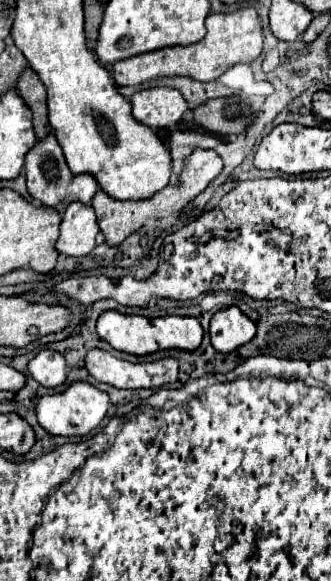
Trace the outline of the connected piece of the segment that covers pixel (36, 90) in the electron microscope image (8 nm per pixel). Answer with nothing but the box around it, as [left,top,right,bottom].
[18,69,52,139]

